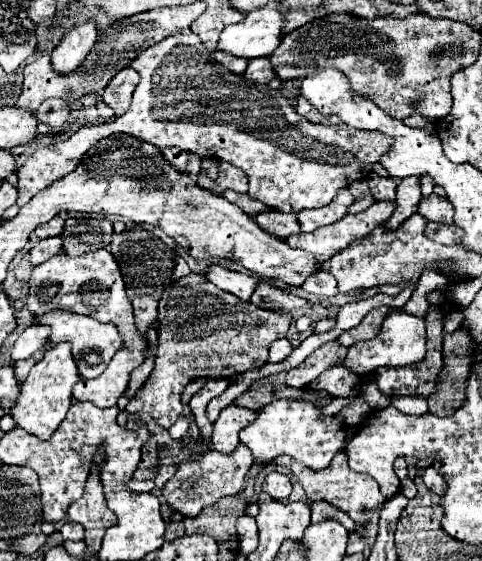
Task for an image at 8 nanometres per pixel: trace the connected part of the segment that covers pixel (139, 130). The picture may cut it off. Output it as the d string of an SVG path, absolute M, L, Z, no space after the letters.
M191 30L169 36L161 44L143 50L139 58L131 62L131 68L141 74L141 82L133 92L131 108L111 124L83 126L69 140L37 148L17 174L19 206L27 204L35 194L45 190L55 180L73 172L95 142L109 136L119 136L119 134L129 134L143 142L151 142L153 146L159 146L159 148L175 146L183 152L193 152L199 158L209 156L209 158L225 160L247 172L249 194L255 200L279 212L301 212L305 208L327 206L341 188L347 188L357 180L365 180L371 174L373 164L379 160L381 154L389 150L393 142L393 138L381 132L357 130L347 124L325 126L325 124L309 122L307 118L297 114L297 110L279 90L273 90L267 84L249 82L245 76L237 76L231 70L225 70L219 62L213 62L213 52L209 54L209 50L201 46L201 40Z

